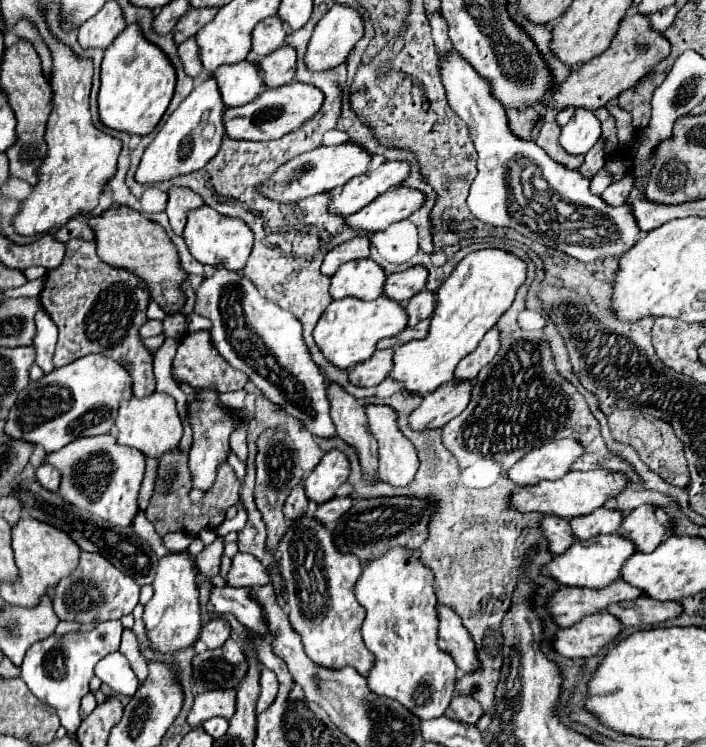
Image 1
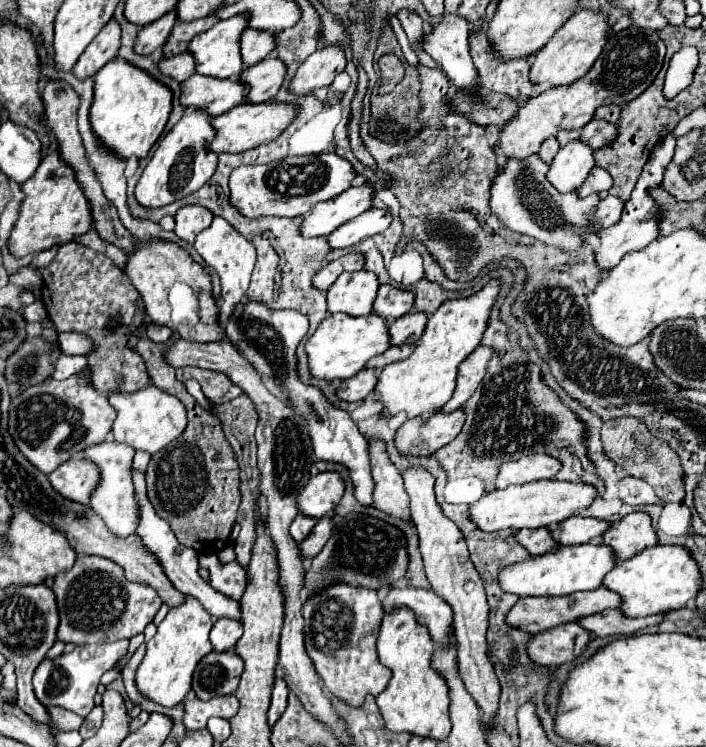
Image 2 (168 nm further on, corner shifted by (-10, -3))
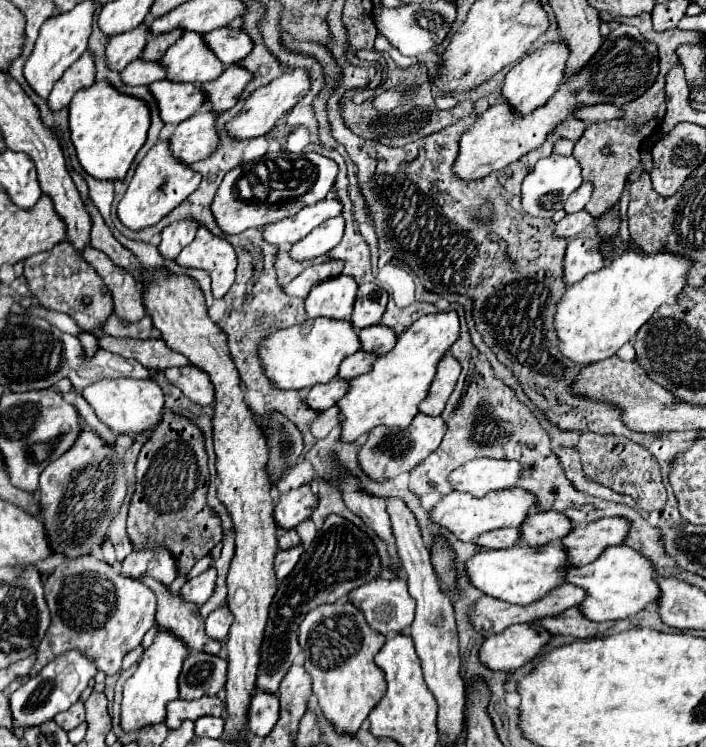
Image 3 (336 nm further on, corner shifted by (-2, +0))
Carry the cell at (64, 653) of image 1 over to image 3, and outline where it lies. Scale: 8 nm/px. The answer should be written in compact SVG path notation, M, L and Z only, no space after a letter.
M71 649L71 651L55 657L35 679L29 679L15 693L9 695L9 707L11 707L15 731L53 721L57 713L67 711L73 703L79 701L81 691L87 687L89 679L93 679L95 675L97 675L95 665L91 663L91 659L83 657L81 651Z

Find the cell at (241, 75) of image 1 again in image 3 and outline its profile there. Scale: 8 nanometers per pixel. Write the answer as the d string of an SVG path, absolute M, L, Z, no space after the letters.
M155 81L149 85L149 91L157 101L163 123L177 125L189 119L205 103L205 95L195 85Z

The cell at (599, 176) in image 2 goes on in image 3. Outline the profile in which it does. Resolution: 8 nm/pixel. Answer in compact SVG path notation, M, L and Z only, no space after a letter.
M583 183L577 191L573 191L571 193L571 197L567 199L567 203L565 203L565 213L577 213L577 211L581 211L583 207L585 207L585 203L587 203L587 199L591 197L591 183Z

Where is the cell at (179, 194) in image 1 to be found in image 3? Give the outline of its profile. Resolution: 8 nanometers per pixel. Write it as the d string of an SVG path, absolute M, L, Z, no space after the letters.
M191 219L187 223L171 223L161 233L159 253L165 259L175 259L181 253L181 249L187 247L191 239L195 239L195 233L197 233L197 227L195 223L191 223Z

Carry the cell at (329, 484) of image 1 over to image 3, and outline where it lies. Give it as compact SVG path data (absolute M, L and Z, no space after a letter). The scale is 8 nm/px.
M309 485L291 489L279 495L279 501L273 509L273 519L279 529L295 529L301 521L309 519L317 507L317 497L311 493Z

